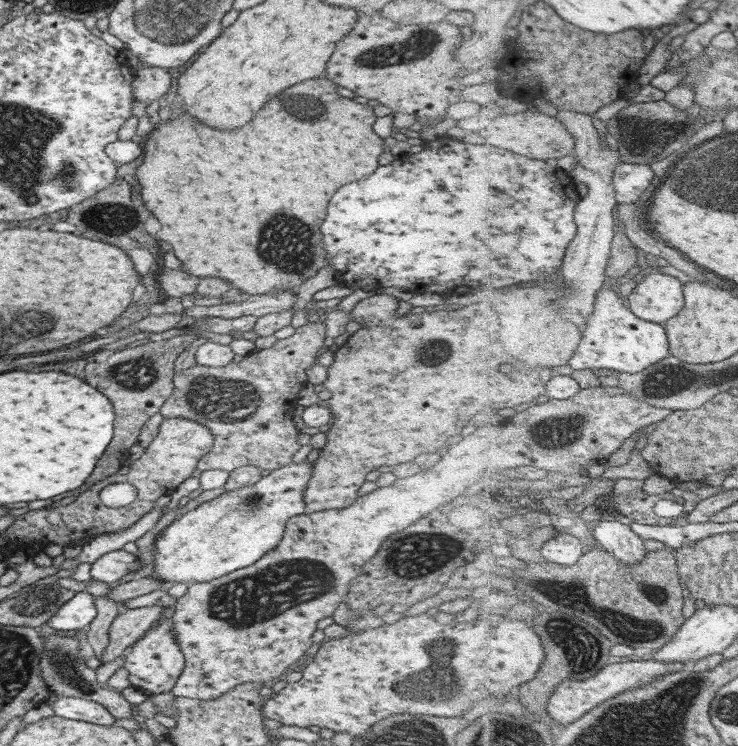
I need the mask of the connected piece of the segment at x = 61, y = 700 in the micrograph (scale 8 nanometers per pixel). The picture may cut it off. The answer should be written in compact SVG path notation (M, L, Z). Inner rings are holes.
M57 695L57 699L51 704L51 709L55 716L69 720L90 722L101 726L115 724L113 715L109 714L104 706L92 700Z

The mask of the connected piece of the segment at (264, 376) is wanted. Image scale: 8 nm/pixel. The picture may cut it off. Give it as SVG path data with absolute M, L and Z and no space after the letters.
M307 322L294 328L293 334L277 339L273 346L266 349L253 350L237 363L223 367L201 366L195 364L191 368L174 375L171 394L161 405L159 414L163 419L186 418L188 421L205 425L211 431L213 442L196 464L199 472L221 469L230 473L241 466L255 466L265 470L275 470L285 466L300 448L297 443L299 433L293 425L292 410L297 404L298 392L307 383L305 370L316 363L317 352L323 348L325 327L323 322Z

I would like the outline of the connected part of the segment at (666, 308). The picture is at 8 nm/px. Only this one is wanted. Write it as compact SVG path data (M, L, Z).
M653 267L653 272L629 294L629 307L643 320L664 324L685 306L683 284L680 275Z

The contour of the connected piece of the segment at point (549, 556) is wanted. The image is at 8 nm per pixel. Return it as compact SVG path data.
M563 532L544 543L541 554L546 561L573 565L583 556L585 548L582 539Z

